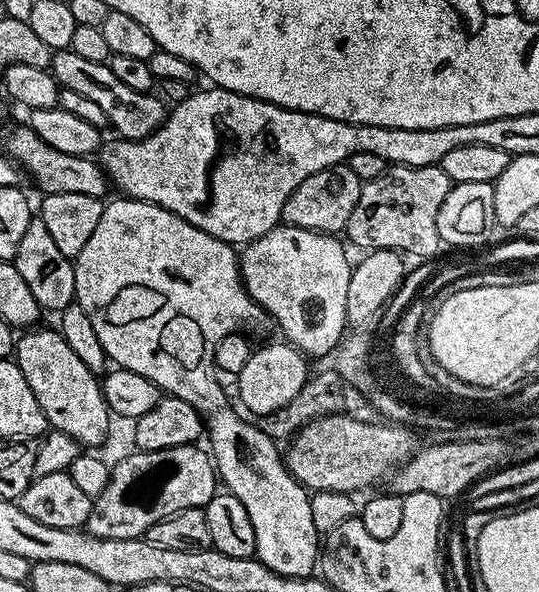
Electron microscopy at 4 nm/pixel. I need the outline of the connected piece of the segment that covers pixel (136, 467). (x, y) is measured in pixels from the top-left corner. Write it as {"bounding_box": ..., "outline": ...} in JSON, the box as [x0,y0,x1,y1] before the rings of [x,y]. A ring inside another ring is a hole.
{"bounding_box":[85,444,217,539],"outline":[[[198,444],[169,447],[161,451],[148,453],[136,451],[117,463],[111,469],[111,478],[107,480],[105,491],[94,498],[91,514],[85,526],[86,532],[101,539],[133,539],[143,537],[153,523],[186,509],[202,509],[207,506],[217,492],[217,470],[214,460],[206,448],[199,449]]]}

